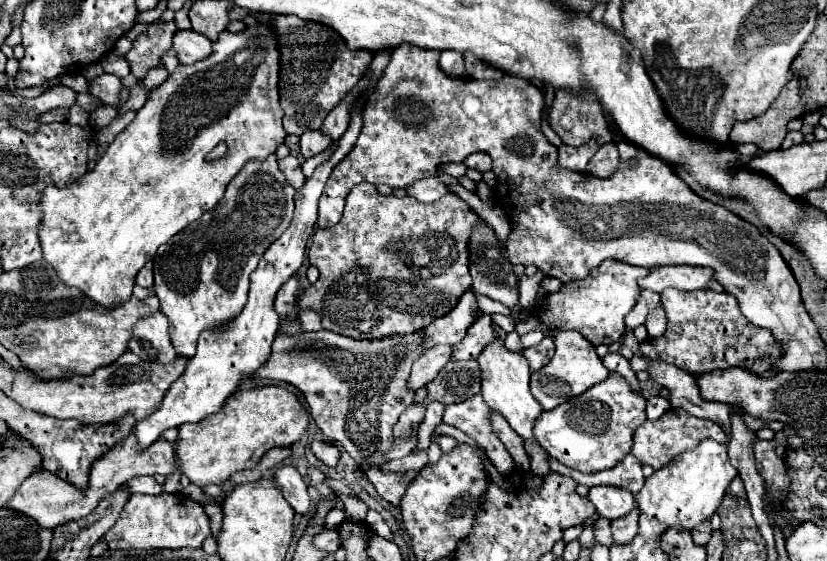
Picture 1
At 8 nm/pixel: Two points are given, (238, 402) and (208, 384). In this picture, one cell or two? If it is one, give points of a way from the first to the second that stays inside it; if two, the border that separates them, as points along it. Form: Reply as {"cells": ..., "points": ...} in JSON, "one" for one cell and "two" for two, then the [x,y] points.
{"cells":"two","points":[[178,428],[184,424],[198,423],[201,419],[206,419],[213,413],[218,413],[223,408],[225,401],[239,390]]}

